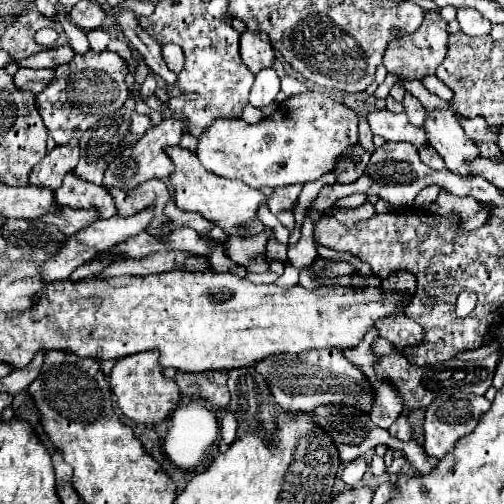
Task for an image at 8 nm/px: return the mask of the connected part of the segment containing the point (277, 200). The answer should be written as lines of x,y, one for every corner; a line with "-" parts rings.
288,185
288,187
276,187
274,193
270,195
270,201
268,201
268,209
273,214
277,214
282,209
294,209
296,203
298,203
298,195
302,191
302,185

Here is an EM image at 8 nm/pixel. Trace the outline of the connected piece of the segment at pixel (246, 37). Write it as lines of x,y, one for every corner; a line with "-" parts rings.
244,31
240,35
240,55
252,73
258,73
264,67
272,67
274,63
270,39
262,31

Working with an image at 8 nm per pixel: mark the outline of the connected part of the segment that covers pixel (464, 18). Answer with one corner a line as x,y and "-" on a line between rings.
458,9
458,21
460,29
472,37
490,33
490,21
486,21
476,9

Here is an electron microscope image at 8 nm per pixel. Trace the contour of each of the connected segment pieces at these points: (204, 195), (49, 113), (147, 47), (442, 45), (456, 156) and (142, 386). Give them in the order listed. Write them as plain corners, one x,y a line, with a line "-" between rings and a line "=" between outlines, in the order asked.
166,147
166,155
174,163
174,173
170,175
170,183
174,189
174,203
184,211
202,213
206,219
214,221
218,227
222,227
232,235
240,235
238,227
254,219
258,207
268,201
268,197
262,191
252,189
238,179
224,179
206,171
194,151
182,147
=
90,49
84,55
74,55
70,63
58,65
54,69
54,79
42,93
36,95
36,107
48,129
48,135
58,145
66,145
70,139
80,139
82,133
100,117
118,111
130,97
128,85
124,81
126,73
126,63
112,51
96,53
=
122,11
120,15
116,15
116,19
122,27
122,33
124,33
128,45
144,57
144,61
152,69
152,73
158,73
158,77
162,77
166,83
176,81
176,73
172,73
162,59
162,47
154,41
154,37
150,37
150,33
146,33
138,25
136,13
=
424,11
424,21
418,27
418,31
398,39
398,41
390,41
386,51
384,51
384,67
390,73
396,73
398,79
418,79
422,81
426,75
434,75
438,65
444,61
446,57
446,41
448,41
448,25
446,21
436,13
436,11
=
442,107
442,109
426,109
426,121
422,129
426,131
428,145
436,149
436,153
446,161
446,167
452,173
470,175
470,165
466,159
474,159
480,155
474,141
466,137
462,127
458,125
456,115
=
154,351
118,359
110,373
110,389
118,397
118,407
122,409
122,413
128,419
144,425
164,421
168,415
176,411
180,401
178,385
172,379
166,379
162,375
162,369
158,369
158,353

